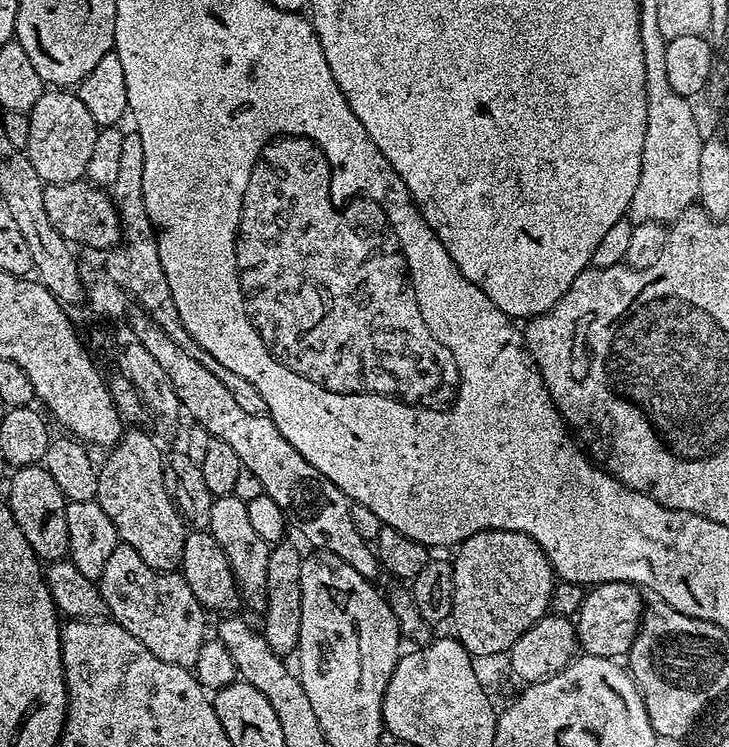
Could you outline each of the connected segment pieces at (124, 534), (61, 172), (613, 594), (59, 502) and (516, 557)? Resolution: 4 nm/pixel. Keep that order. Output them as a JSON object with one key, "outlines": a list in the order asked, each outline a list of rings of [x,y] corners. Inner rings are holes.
{"outlines":[[[[128,430],[117,444],[112,445],[107,456],[108,461],[104,465],[101,463],[98,468],[98,490],[95,502],[98,506],[102,506],[106,518],[114,522],[119,543],[130,546],[130,550],[135,550],[138,558],[142,558],[142,562],[146,562],[146,566],[154,570],[177,571],[182,562],[186,525],[180,516],[180,511],[176,509],[176,503],[170,498],[166,490],[166,482],[162,478],[162,462],[164,461],[162,448],[156,445],[156,440],[150,433]]],[[[46,90],[26,115],[30,122],[26,153],[45,185],[85,179],[100,128],[94,122],[90,110],[82,106],[79,95],[72,90]]],[[[606,582],[589,587],[584,601],[574,617],[576,639],[579,647],[589,656],[609,658],[627,657],[630,646],[640,629],[640,618],[644,615],[646,600],[640,597],[641,589],[626,582]]],[[[43,463],[17,468],[8,478],[8,509],[10,514],[14,514],[14,522],[18,522],[18,530],[22,530],[22,538],[30,542],[30,550],[34,550],[41,562],[65,559],[70,546],[69,531],[66,530],[66,510],[69,502],[62,490],[58,488]]],[[[486,530],[474,534],[455,549],[456,560],[451,561],[454,570],[454,594],[450,624],[456,627],[454,636],[473,658],[507,653],[534,622],[549,611],[548,603],[554,583],[554,573],[544,551],[530,538],[514,530]]]]}

